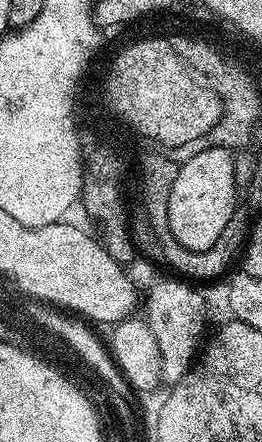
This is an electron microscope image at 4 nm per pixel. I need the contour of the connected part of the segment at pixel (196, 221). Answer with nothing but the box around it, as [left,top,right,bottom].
[169,146,238,250]

